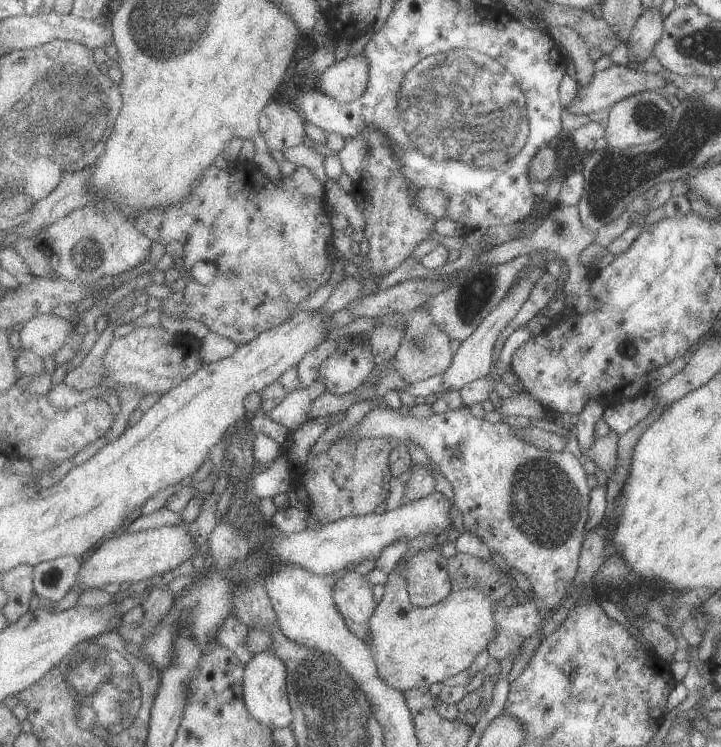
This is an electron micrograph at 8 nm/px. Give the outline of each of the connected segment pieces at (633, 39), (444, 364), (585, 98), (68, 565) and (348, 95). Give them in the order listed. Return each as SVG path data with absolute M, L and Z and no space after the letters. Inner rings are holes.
M659 8L643 9L641 16L631 28L628 40L625 42L625 45L629 46L633 60L644 61L651 55L653 46L660 39L662 30L663 24Z
M423 305L416 308L411 313L407 324L403 344L393 359L393 364L401 372L401 376L411 384L433 378L435 374L442 375L443 372L449 370L456 353L451 350L452 338L447 332L441 330L441 326L437 326L429 306Z
M613 65L610 68L595 71L589 84L577 87L575 98L571 100L565 110L571 114L589 114L597 112L602 108L610 108L614 102L627 98L627 96L643 91L656 91L660 88L663 91L665 80L659 74L652 74L648 71L635 72L633 69L627 68L626 65Z
M71 555L38 564L34 574L35 593L40 598L58 603L77 584L81 568L83 562L80 557Z
M364 51L354 56L349 54L326 68L318 86L339 102L353 102L369 88L370 66Z

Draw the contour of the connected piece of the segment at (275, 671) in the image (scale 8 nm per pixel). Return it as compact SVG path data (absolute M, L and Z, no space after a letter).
M268 648L265 652L254 656L246 665L244 675L244 692L246 695L246 703L249 712L259 722L264 723L273 730L290 727L292 725L295 714L292 708L292 702L289 698L287 666L283 662L273 648Z

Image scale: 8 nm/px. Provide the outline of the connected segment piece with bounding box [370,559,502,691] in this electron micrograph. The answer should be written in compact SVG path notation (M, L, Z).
M401 559L388 575L386 593L383 600L377 605L375 614L371 616L371 642L373 654L376 655L377 664L381 670L381 678L385 682L397 688L397 690L417 689L419 687L429 688L437 682L443 682L451 676L457 676L463 670L473 669L477 654L483 650L489 650L489 644L497 638L499 624L495 620L495 606L501 604L499 600L493 600L489 594L485 594L479 588L469 588L452 591L443 602L419 608L413 604L410 592L408 591L408 579L405 578L407 566Z

